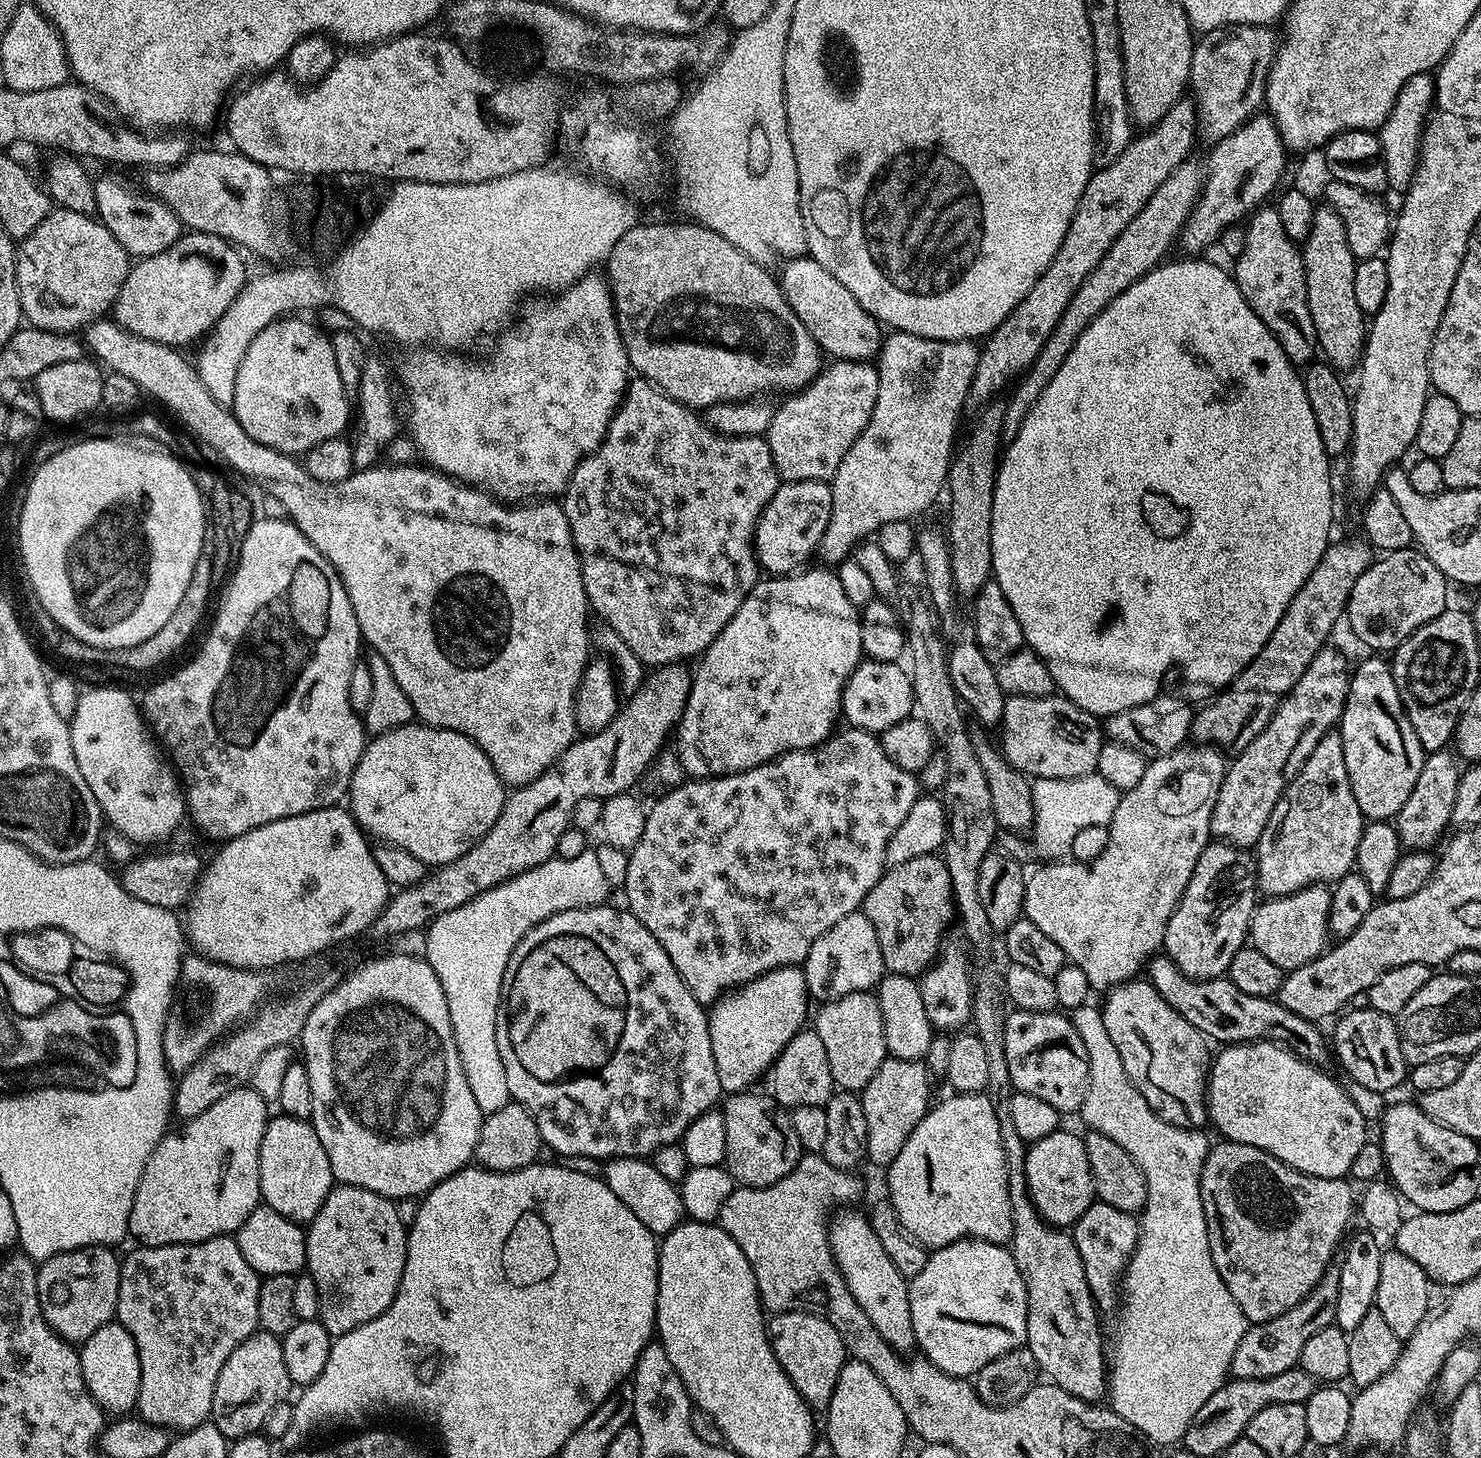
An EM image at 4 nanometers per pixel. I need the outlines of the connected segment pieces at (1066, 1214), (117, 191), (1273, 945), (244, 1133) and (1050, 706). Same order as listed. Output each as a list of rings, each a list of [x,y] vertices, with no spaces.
[[[1058,1130],[1028,1148],[1025,1172],[1029,1198],[1032,1199],[1041,1218],[1059,1229],[1067,1229],[1078,1222],[1082,1214],[1096,1200],[1092,1181],[1090,1158],[1086,1158],[1083,1139],[1072,1132]]]
[[[120,176],[95,177],[96,185],[96,216],[118,238],[118,242],[128,251],[129,257],[143,258],[162,254],[162,250],[170,250],[174,242],[182,235],[182,225],[178,214],[170,210],[158,198],[149,196],[139,187],[131,188]]]
[[[1312,884],[1289,896],[1274,896],[1257,903],[1250,921],[1251,947],[1262,950],[1279,968],[1291,970],[1306,966],[1306,962],[1318,958],[1329,947],[1331,905],[1332,893],[1323,884]]]
[[[252,1087],[235,1088],[230,1094],[218,1098],[218,1102],[214,1102],[214,1106],[210,1106],[210,1110],[202,1110],[202,1114],[198,1114],[198,1118],[183,1121],[179,1125],[181,1128],[177,1132],[175,1130],[165,1132],[163,1138],[158,1142],[154,1154],[150,1154],[150,1158],[142,1170],[142,1178],[138,1182],[138,1190],[134,1198],[134,1206],[130,1210],[130,1222],[128,1223],[131,1239],[134,1238],[136,1242],[149,1248],[157,1248],[163,1244],[197,1244],[215,1236],[235,1234],[242,1226],[242,1222],[246,1222],[246,1218],[250,1218],[252,1211],[259,1208],[262,1203],[260,1198],[260,1179],[258,1178],[258,1162],[260,1161],[262,1134],[266,1130],[270,1119],[268,1108],[270,1108],[269,1101],[264,1100],[262,1094],[258,1094]]]
[[[1060,694],[1042,698],[1007,697],[998,731],[999,747],[1010,766],[1037,780],[1093,775],[1098,766],[1098,754],[1106,742],[1101,721]]]

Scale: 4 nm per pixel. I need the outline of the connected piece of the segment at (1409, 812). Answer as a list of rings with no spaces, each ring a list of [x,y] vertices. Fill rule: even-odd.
[[[1455,751],[1429,752],[1425,755],[1418,782],[1414,782],[1410,798],[1406,798],[1402,810],[1394,817],[1396,833],[1400,835],[1400,843],[1405,849],[1432,850],[1436,843],[1441,843],[1440,835],[1452,824],[1461,775],[1462,764]]]

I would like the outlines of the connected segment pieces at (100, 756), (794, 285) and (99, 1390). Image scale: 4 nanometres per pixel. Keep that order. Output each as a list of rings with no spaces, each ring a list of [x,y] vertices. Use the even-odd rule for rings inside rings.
[[[92,688],[81,691],[80,701],[70,721],[70,738],[74,746],[74,758],[90,794],[100,807],[100,815],[113,824],[115,831],[132,841],[133,845],[156,844],[164,840],[180,823],[186,820],[184,789],[176,775],[176,769],[166,759],[161,745],[154,739],[141,709],[132,701],[128,692],[120,688]]]
[[[810,255],[787,261],[779,269],[778,283],[786,302],[790,302],[790,310],[794,310],[802,326],[810,330],[821,353],[828,355],[829,352],[832,360],[871,361],[879,357],[882,343],[880,321],[869,314],[850,291]]]
[[[118,1322],[103,1324],[79,1349],[82,1378],[88,1392],[108,1414],[128,1414],[136,1407],[140,1389],[140,1363],[134,1338]]]

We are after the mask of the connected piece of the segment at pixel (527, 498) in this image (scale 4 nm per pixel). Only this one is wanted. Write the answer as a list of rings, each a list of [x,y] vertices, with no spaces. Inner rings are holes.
[[[596,275],[583,276],[577,284],[571,284],[564,291],[549,295],[547,298],[529,299],[523,305],[524,321],[517,328],[509,327],[495,341],[496,349],[493,350],[489,360],[464,360],[468,358],[460,354],[449,354],[444,350],[412,350],[407,353],[408,357],[400,368],[400,380],[408,391],[406,432],[417,444],[419,459],[425,465],[435,468],[438,472],[445,472],[447,476],[453,476],[455,480],[460,480],[464,484],[471,484],[473,488],[483,488],[485,492],[491,492],[496,499],[505,502],[536,502],[541,498],[559,497],[567,490],[574,470],[591,452],[598,450],[598,446],[604,440],[606,430],[614,418],[616,409],[620,407],[624,392],[630,383],[626,346],[620,337],[616,312],[612,309],[612,289],[608,287],[608,281],[603,275]]]

